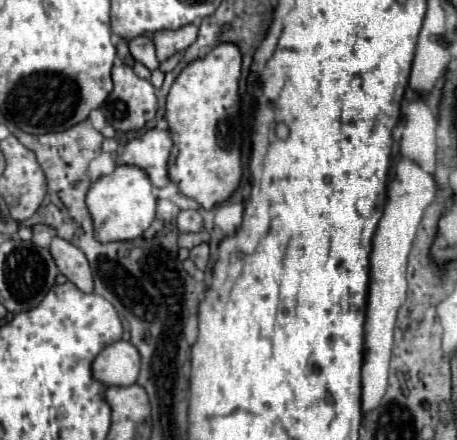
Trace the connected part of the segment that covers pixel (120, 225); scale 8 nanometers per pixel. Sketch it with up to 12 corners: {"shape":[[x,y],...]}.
{"shape":[[116,166],[86,194],[98,242],[134,240],[156,214],[152,184]]}

